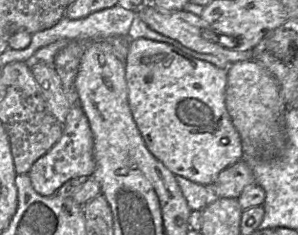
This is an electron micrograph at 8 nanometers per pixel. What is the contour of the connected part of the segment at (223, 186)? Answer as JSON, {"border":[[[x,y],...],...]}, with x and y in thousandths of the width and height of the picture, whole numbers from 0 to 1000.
{"border":[[[815,681],[755,715],[705,791],[711,838],[795,847],[812,813],[852,783],[842,715]]]}

